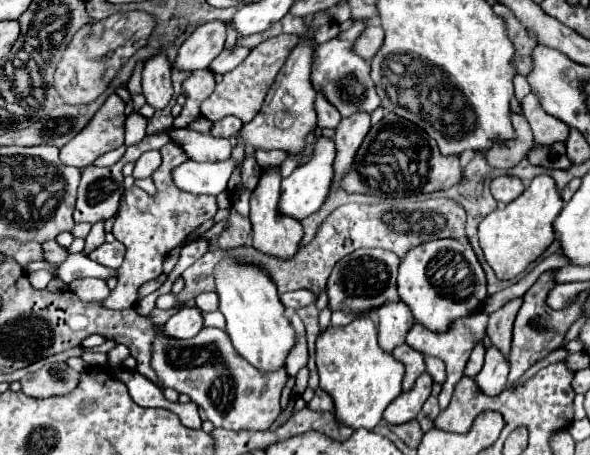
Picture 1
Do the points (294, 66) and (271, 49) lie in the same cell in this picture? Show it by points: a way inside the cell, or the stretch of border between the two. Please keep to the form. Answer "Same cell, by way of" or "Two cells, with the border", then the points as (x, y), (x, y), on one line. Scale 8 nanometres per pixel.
Two cells, with the border (244, 124), (250, 123), (259, 114), (265, 97), (273, 86), (281, 67), (285, 64), (291, 51), (301, 41)

